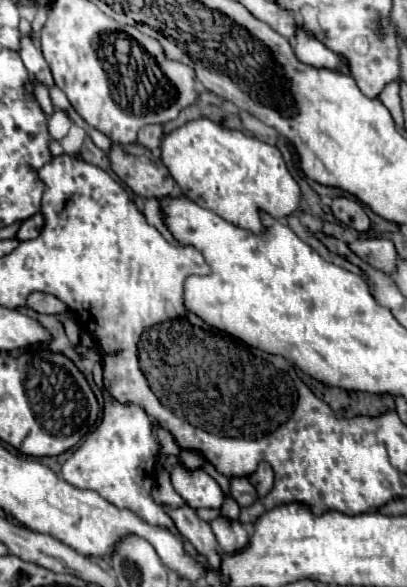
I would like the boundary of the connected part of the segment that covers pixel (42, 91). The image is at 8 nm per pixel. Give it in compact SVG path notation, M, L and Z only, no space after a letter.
M33 80L33 94L37 98L37 102L41 104L43 112L47 114L53 114L53 104L51 104L51 98L49 98L49 88L37 80Z

